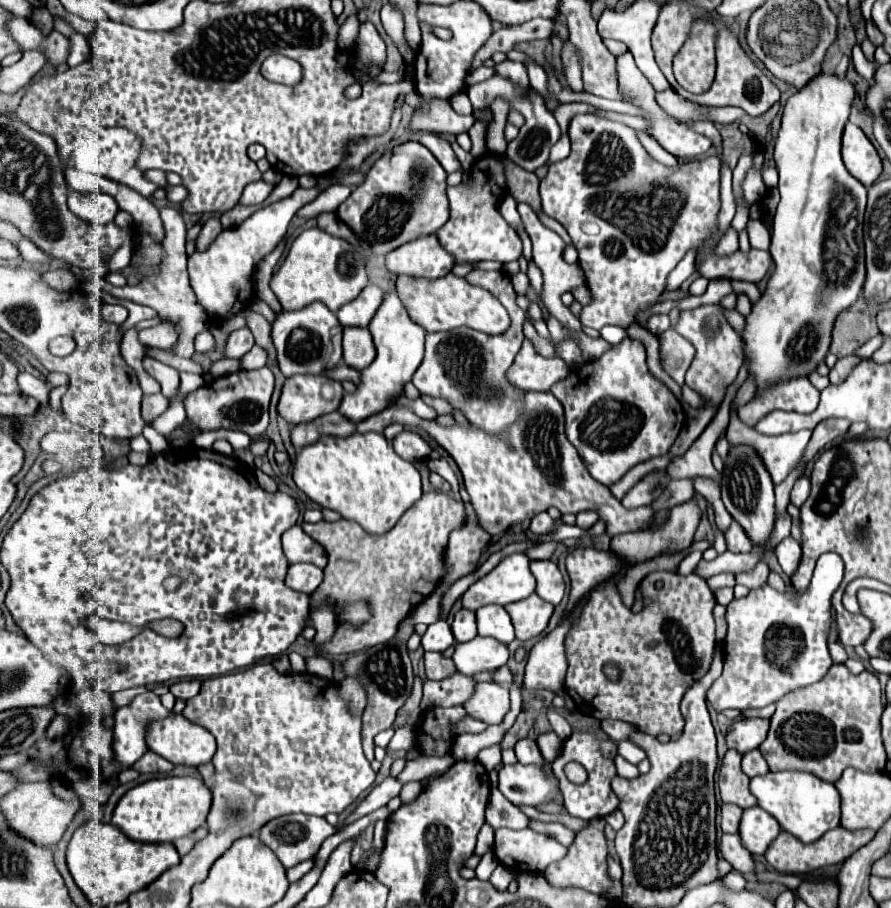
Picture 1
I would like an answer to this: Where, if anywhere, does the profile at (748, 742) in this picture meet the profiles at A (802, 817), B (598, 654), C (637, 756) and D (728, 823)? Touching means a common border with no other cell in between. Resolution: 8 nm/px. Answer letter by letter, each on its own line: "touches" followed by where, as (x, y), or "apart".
A: apart
B: apart
C: apart
D: apart

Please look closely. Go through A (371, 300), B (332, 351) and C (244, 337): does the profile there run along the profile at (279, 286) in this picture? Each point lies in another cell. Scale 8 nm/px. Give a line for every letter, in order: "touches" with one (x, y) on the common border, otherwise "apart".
A: touches (352, 299)
B: touches (309, 304)
C: apart

